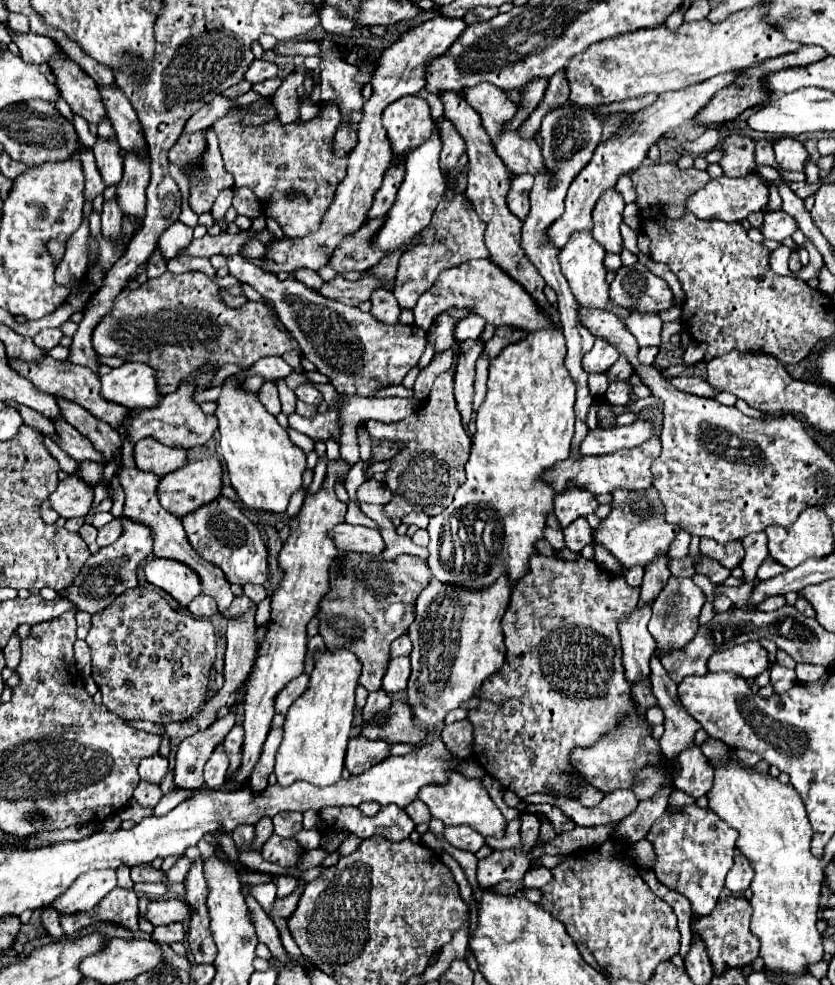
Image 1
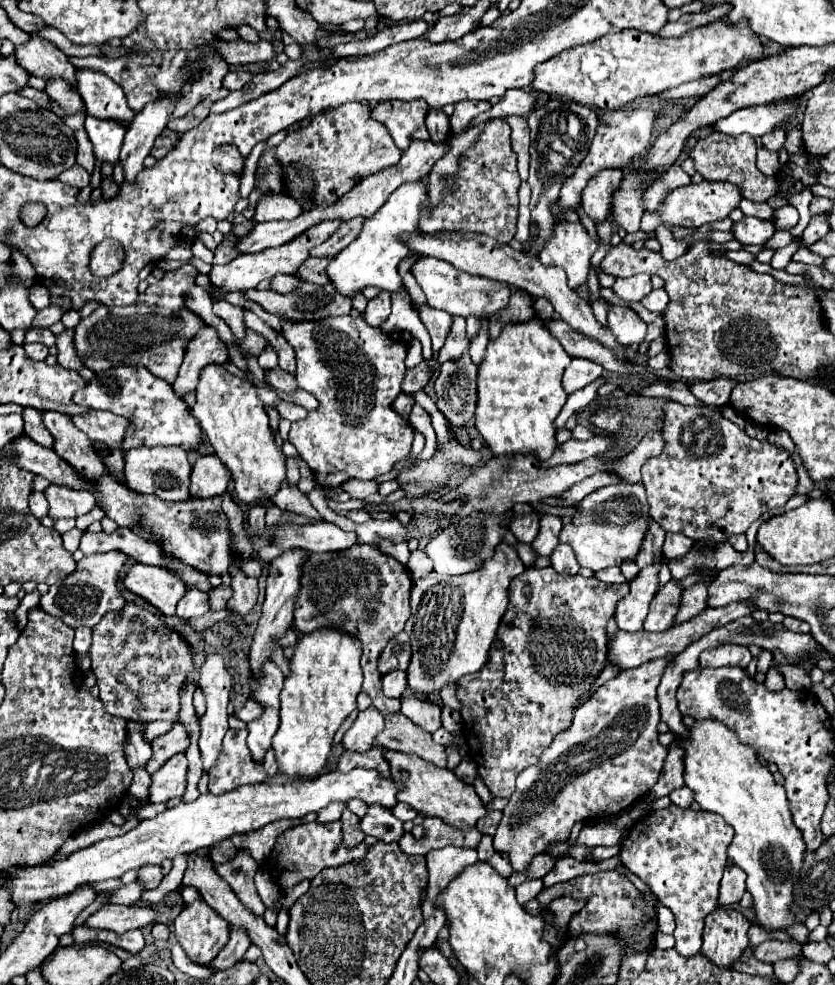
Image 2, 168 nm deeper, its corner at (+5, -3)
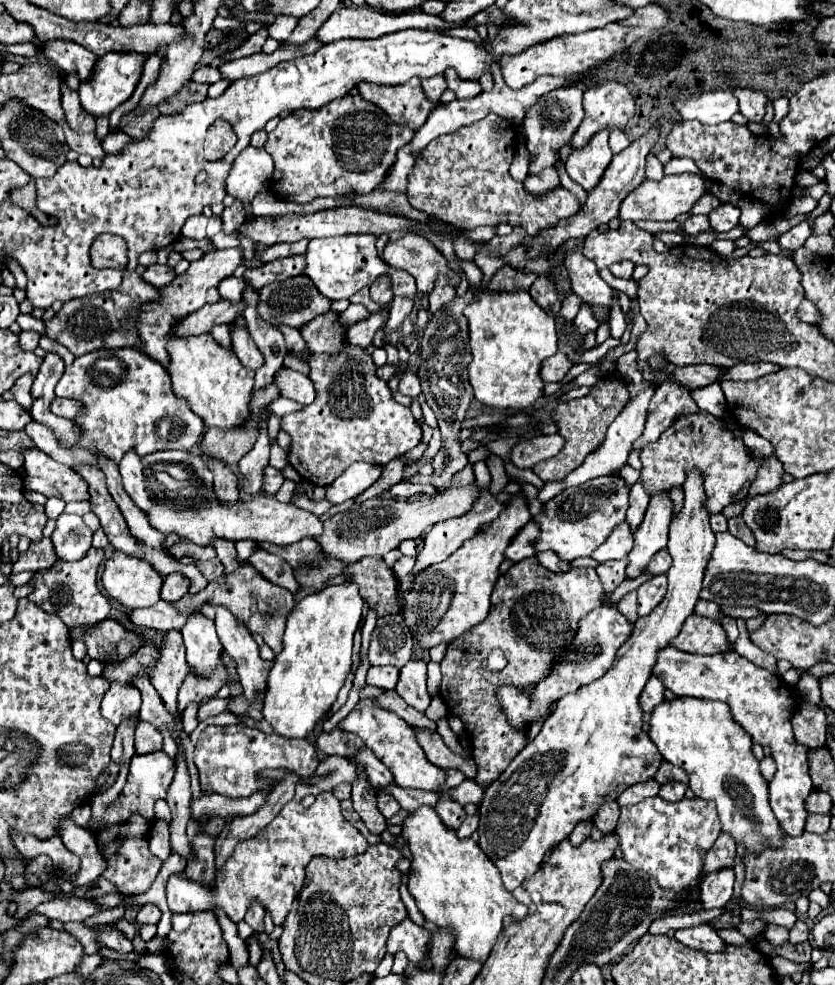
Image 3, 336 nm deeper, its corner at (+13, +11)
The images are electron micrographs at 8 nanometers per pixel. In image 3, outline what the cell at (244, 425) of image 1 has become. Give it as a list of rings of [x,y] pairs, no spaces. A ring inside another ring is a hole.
[[[171,329],[167,335],[167,353],[171,377],[171,389],[177,397],[185,397],[191,411],[197,413],[207,427],[241,427],[249,421],[249,399],[253,391],[255,371],[243,369],[239,359],[223,349],[211,333],[201,333],[195,337],[177,337]]]

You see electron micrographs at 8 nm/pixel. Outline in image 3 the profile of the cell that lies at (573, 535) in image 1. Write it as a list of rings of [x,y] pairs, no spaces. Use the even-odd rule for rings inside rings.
[[[551,551],[539,553],[537,559],[539,559],[539,563],[541,563],[545,569],[549,569],[549,571],[553,571],[553,573],[565,573],[565,571],[571,569],[571,563],[561,561],[561,559],[559,559],[555,553],[551,553]]]

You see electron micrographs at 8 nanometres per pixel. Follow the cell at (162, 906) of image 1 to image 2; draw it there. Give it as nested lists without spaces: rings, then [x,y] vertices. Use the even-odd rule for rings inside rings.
[[[105,905],[97,913],[87,919],[89,927],[111,929],[117,933],[125,933],[129,929],[143,929],[157,921],[159,913],[149,905]]]

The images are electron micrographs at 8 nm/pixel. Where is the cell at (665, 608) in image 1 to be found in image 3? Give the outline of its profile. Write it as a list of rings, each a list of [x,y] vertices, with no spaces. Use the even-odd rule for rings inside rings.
[[[657,575],[653,579],[649,579],[647,583],[643,583],[637,589],[637,603],[639,603],[639,617],[649,615],[665,597],[667,593],[667,575]]]

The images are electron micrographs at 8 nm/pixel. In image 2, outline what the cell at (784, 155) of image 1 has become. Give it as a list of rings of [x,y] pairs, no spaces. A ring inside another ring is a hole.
[[[777,129],[777,131],[773,131],[773,133],[767,133],[767,135],[761,137],[761,141],[763,141],[763,147],[765,147],[765,149],[777,153],[777,151],[783,149],[783,145],[785,145],[785,131]]]

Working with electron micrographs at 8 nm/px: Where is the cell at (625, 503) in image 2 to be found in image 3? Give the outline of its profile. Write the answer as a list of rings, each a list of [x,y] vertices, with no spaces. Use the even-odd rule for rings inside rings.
[[[613,475],[597,477],[583,485],[563,489],[563,493],[547,501],[545,509],[533,517],[533,521],[539,525],[541,531],[539,537],[533,541],[535,553],[555,551],[561,561],[575,561],[579,557],[589,557],[625,519],[627,497],[629,497],[629,487],[621,477]]]

